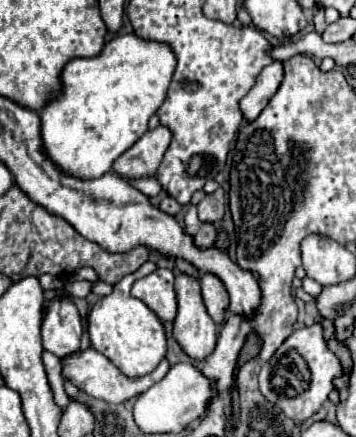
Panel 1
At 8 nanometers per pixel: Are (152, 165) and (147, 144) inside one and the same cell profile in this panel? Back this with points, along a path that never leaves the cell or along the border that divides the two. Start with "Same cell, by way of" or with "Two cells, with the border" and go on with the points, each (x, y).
Same cell, by way of (147, 155)

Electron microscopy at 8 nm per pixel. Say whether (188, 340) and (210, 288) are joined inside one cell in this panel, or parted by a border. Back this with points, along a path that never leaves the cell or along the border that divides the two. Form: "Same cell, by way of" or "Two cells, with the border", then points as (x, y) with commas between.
Two cells, with the border (199, 279), (201, 285), (201, 294), (207, 312), (209, 313), (209, 316), (213, 318), (213, 320), (218, 325), (220, 325)

